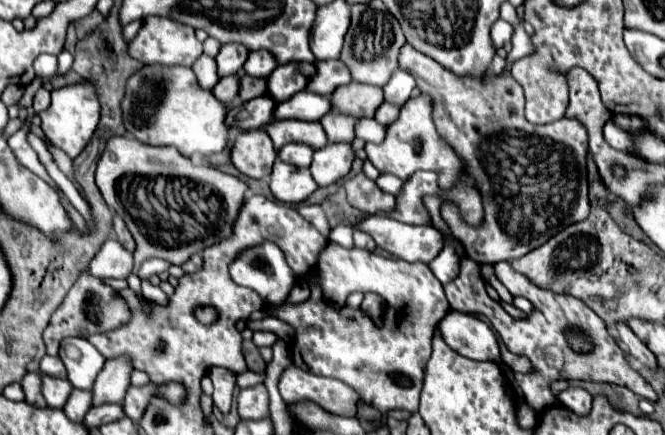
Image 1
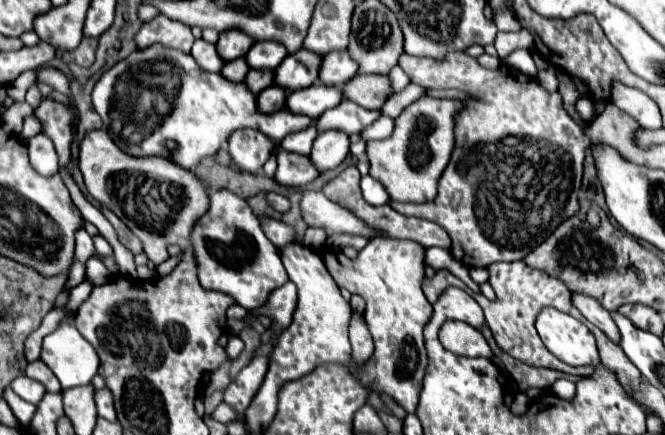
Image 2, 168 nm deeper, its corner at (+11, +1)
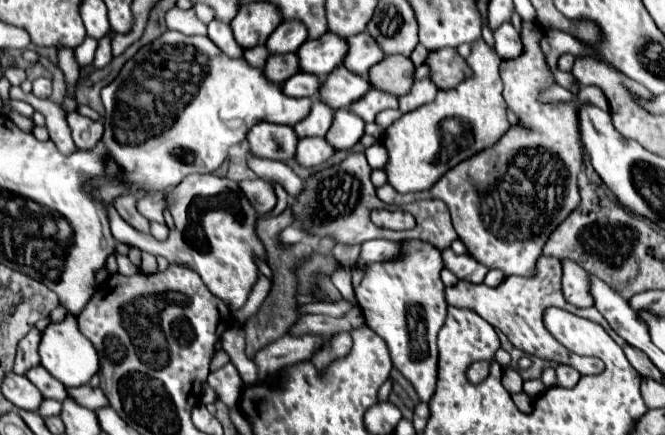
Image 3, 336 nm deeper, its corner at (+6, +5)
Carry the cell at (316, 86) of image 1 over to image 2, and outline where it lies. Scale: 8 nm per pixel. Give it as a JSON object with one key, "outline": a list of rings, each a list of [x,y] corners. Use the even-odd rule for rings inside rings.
{"outline":[[[334,50],[324,56],[324,66],[320,66],[320,80],[324,84],[332,84],[338,90],[344,88],[344,84],[356,76],[358,62],[352,60],[348,50]]]}

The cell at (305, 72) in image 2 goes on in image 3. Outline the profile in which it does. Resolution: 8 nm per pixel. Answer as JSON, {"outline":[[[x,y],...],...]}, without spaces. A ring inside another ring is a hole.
{"outline":[[[331,32],[323,34],[317,40],[307,40],[299,50],[299,66],[301,72],[317,74],[319,78],[325,78],[333,68],[337,68],[347,54],[347,42],[345,38],[339,38]]]}

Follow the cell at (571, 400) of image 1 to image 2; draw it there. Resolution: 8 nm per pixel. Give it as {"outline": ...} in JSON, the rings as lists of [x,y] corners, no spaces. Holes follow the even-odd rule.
{"outline":[[[562,378],[562,380],[556,380],[556,382],[554,382],[552,392],[554,392],[554,394],[558,394],[560,398],[568,400],[568,398],[574,398],[574,394],[576,394],[576,386],[574,386],[574,382],[570,382],[570,380]]]}

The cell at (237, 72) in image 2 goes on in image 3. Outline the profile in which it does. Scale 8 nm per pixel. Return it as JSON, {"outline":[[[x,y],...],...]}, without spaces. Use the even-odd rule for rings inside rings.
{"outline":[[[255,46],[255,48],[249,48],[243,52],[243,58],[249,62],[249,66],[257,66],[257,68],[265,66],[267,56],[269,56],[269,52],[265,46]]]}

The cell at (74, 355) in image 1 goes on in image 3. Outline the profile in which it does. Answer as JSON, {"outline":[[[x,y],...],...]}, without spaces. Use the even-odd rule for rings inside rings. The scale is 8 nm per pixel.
{"outline":[[[67,314],[65,320],[57,324],[49,324],[43,332],[43,340],[39,344],[39,356],[41,356],[41,366],[45,366],[57,380],[61,380],[67,388],[69,386],[81,386],[91,380],[93,374],[99,370],[99,356],[95,346],[81,334],[77,326],[77,316]]]}

